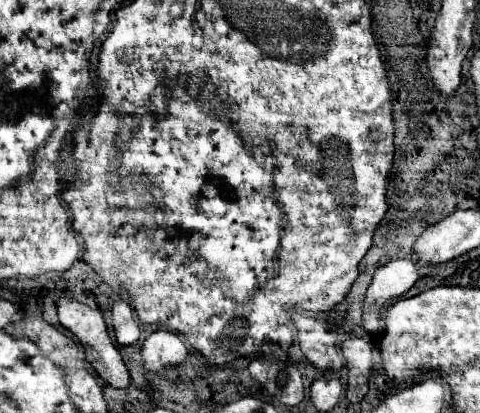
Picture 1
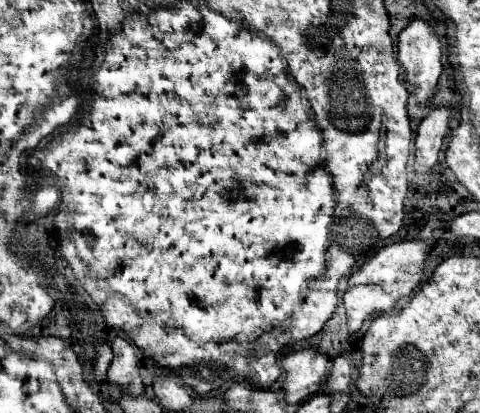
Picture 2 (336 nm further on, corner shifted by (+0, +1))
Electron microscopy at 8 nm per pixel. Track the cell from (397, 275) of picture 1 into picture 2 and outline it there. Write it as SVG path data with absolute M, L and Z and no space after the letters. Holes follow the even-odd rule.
M356 285L344 293L344 305L348 329L350 333L356 333L368 317L390 311L394 307L394 299L380 285Z

